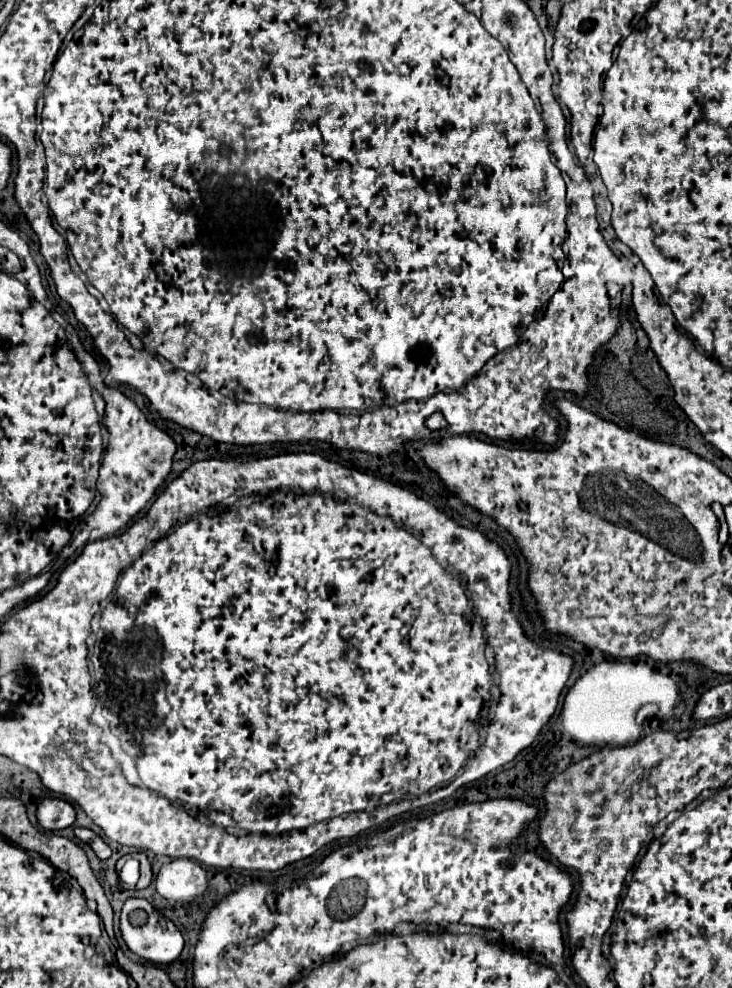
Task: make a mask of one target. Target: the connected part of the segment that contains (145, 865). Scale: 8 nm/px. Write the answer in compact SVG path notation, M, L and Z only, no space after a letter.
M136 853L136 859L140 861L140 879L136 883L136 891L140 891L140 889L148 887L152 881L152 865L150 865L146 853Z

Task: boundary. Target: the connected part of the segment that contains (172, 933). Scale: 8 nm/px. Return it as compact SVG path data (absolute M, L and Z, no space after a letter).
M132 897L124 903L122 917L120 917L120 931L122 931L122 939L126 941L130 951L134 951L138 957L148 959L156 965L172 963L184 947L180 929L168 917L158 913L146 899L140 899L140 897Z

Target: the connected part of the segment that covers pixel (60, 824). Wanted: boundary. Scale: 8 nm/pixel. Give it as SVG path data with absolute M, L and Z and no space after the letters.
M48 797L38 805L38 821L46 831L66 829L76 821L76 811L66 799Z

